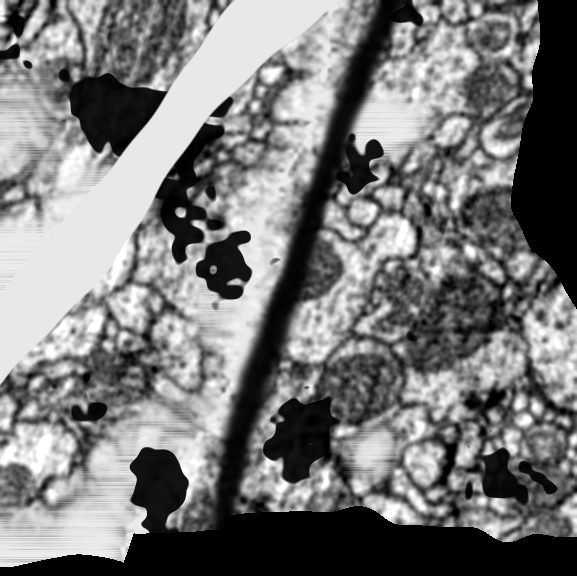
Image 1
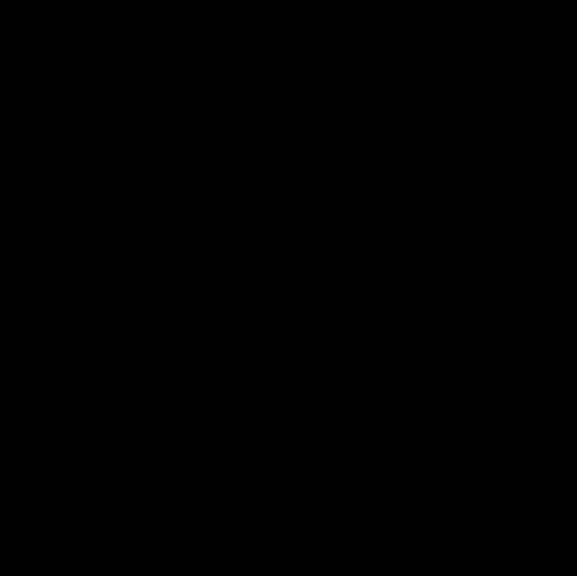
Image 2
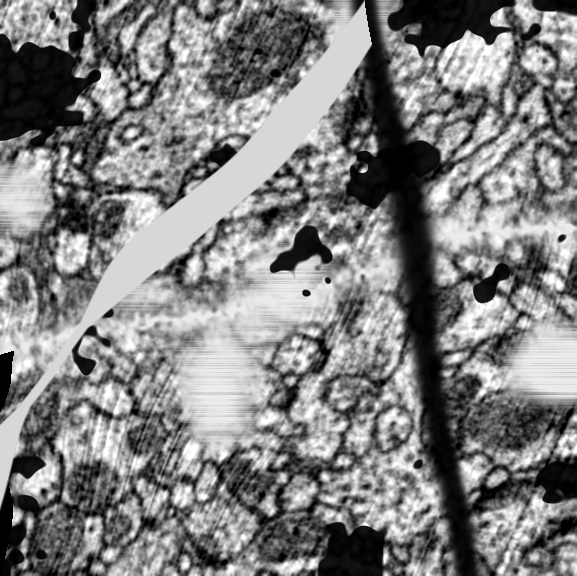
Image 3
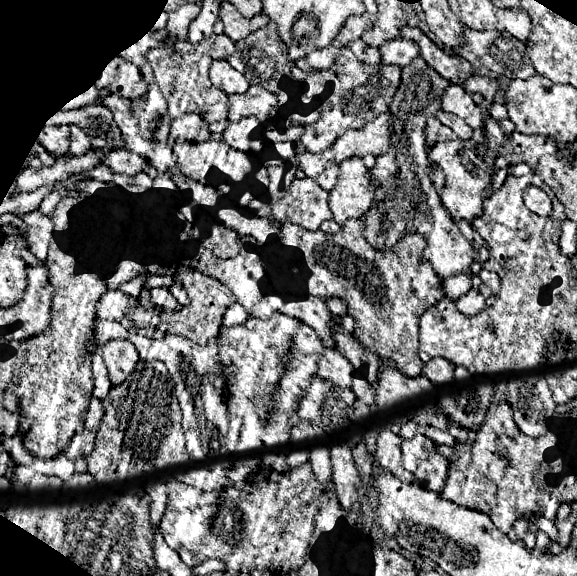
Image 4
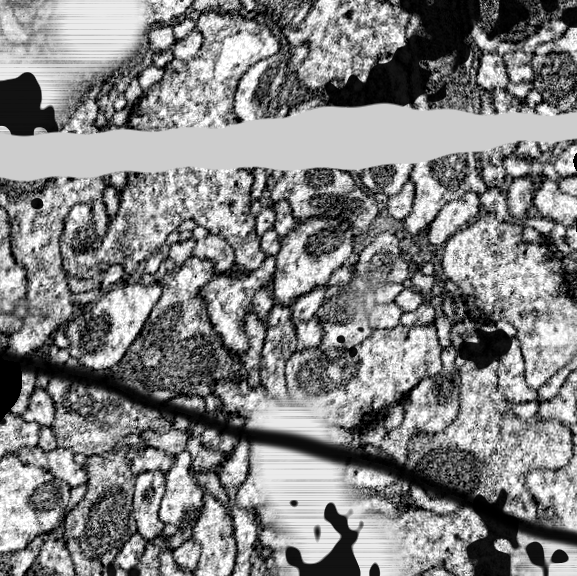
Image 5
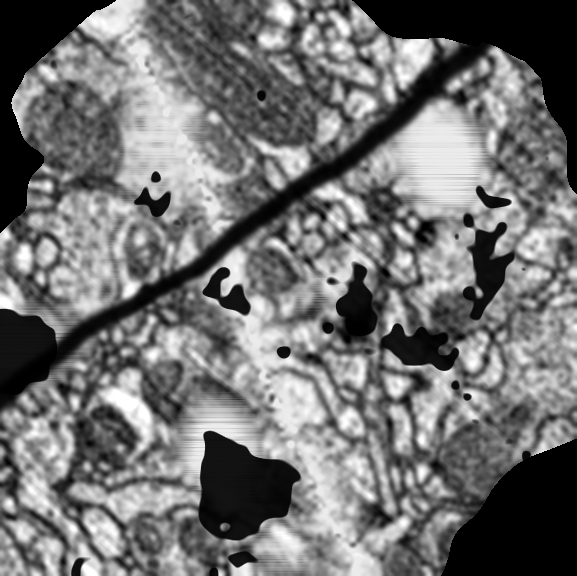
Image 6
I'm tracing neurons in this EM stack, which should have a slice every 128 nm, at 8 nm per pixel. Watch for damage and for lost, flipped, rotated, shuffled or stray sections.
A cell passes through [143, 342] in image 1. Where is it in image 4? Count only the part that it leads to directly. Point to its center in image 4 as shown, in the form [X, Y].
[326, 179]

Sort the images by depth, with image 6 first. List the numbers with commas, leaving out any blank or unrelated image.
6, 5, 4, 3, 1

